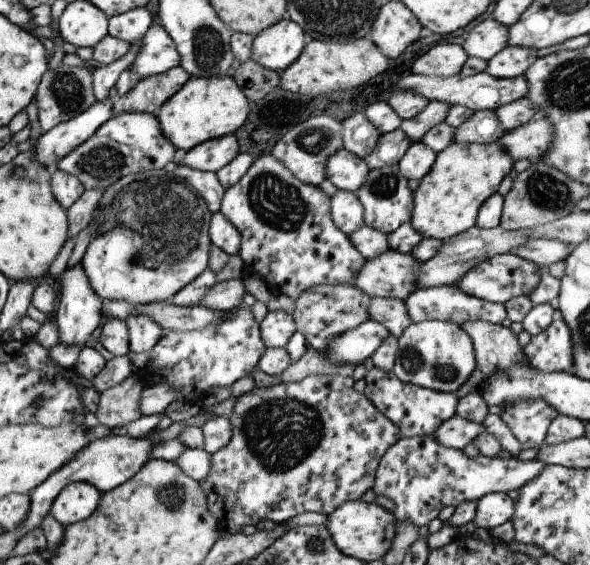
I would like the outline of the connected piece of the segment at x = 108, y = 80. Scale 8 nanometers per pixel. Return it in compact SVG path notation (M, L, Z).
M140 41L130 44L130 48L115 61L108 64L90 65L92 75L92 90L97 102L102 102L110 98L109 91L115 85L117 75L124 69L129 69L133 58L139 51Z

